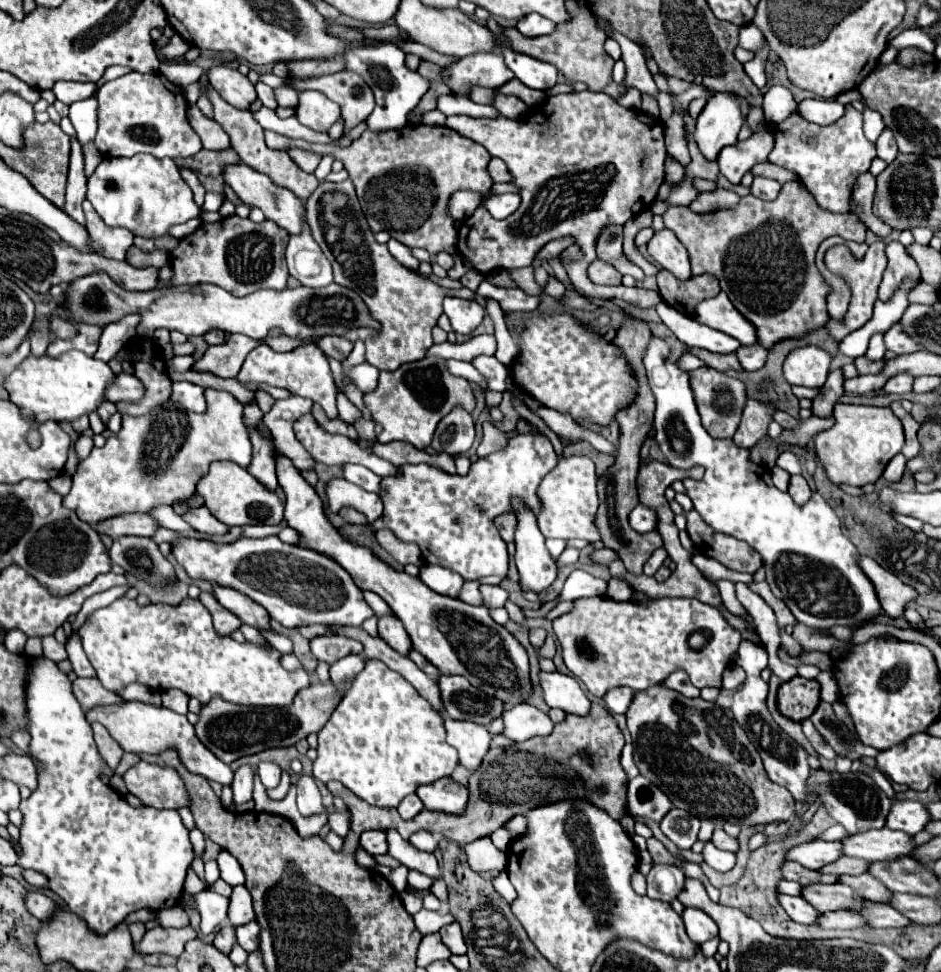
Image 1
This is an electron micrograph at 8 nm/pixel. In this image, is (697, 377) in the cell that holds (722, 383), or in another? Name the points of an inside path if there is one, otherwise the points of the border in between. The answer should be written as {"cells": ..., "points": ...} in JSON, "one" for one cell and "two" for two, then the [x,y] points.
{"cells":"one","points":[[710,373]]}

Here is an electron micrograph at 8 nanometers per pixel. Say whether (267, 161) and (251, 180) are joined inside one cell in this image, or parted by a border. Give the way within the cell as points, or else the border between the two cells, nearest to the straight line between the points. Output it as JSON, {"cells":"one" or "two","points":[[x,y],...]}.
{"cells":"two","points":[[240,162],[246,163],[255,171],[263,173],[263,175],[267,175],[275,185],[289,189],[289,191],[292,191],[304,202]]}

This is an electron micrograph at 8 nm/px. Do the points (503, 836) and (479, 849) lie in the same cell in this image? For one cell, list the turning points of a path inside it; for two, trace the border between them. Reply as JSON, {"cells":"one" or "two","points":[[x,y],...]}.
{"cells":"two","points":[[491,836],[493,843],[501,851],[506,852]]}

